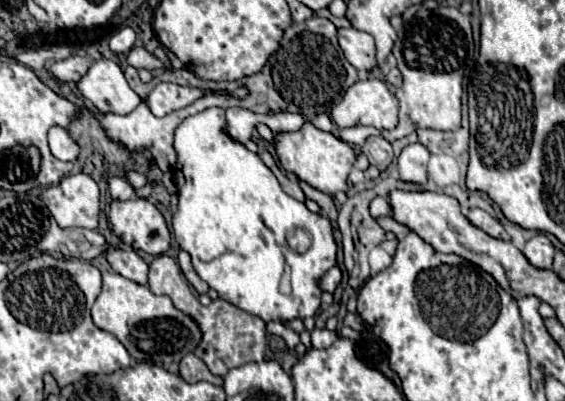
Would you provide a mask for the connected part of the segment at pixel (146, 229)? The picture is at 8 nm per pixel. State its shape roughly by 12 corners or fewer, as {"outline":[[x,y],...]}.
{"outline":[[149,200],[113,201],[113,234],[135,250],[161,256],[167,222]]}

